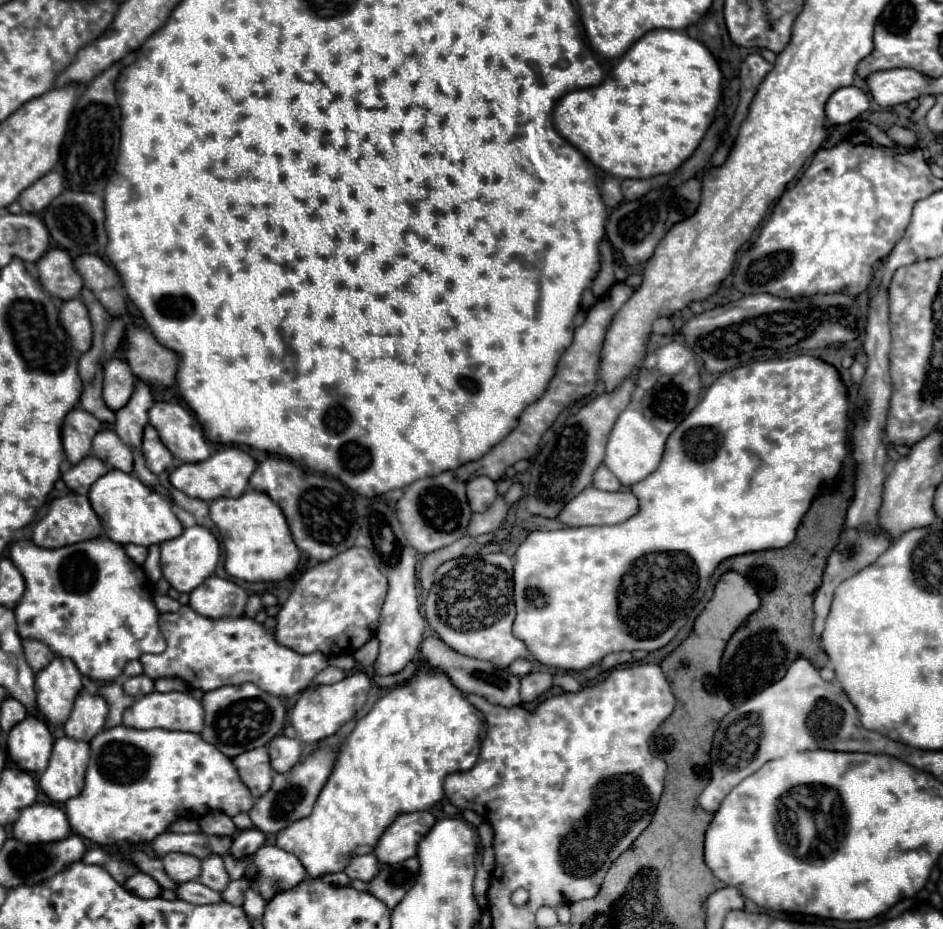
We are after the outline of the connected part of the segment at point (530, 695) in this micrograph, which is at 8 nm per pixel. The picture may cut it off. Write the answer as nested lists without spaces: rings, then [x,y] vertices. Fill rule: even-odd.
[[[529,673],[521,677],[521,699],[523,701],[533,701],[541,693],[545,693],[553,685],[553,675],[551,673]]]

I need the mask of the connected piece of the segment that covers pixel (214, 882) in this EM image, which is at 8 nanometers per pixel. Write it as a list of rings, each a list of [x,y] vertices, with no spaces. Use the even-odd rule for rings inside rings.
[[[211,855],[207,859],[203,859],[203,871],[199,877],[199,883],[215,889],[215,891],[223,891],[229,885],[229,875],[225,871],[223,859],[219,855]]]

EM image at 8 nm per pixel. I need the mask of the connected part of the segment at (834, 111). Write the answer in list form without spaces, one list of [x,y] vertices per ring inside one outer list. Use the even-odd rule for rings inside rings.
[[[853,85],[833,91],[825,103],[825,115],[831,125],[845,125],[869,109],[869,95]]]

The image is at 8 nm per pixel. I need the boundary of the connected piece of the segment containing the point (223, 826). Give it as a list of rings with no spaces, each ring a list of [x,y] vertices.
[[[209,811],[203,817],[199,817],[199,829],[205,835],[233,835],[235,825],[229,815],[221,811]]]

